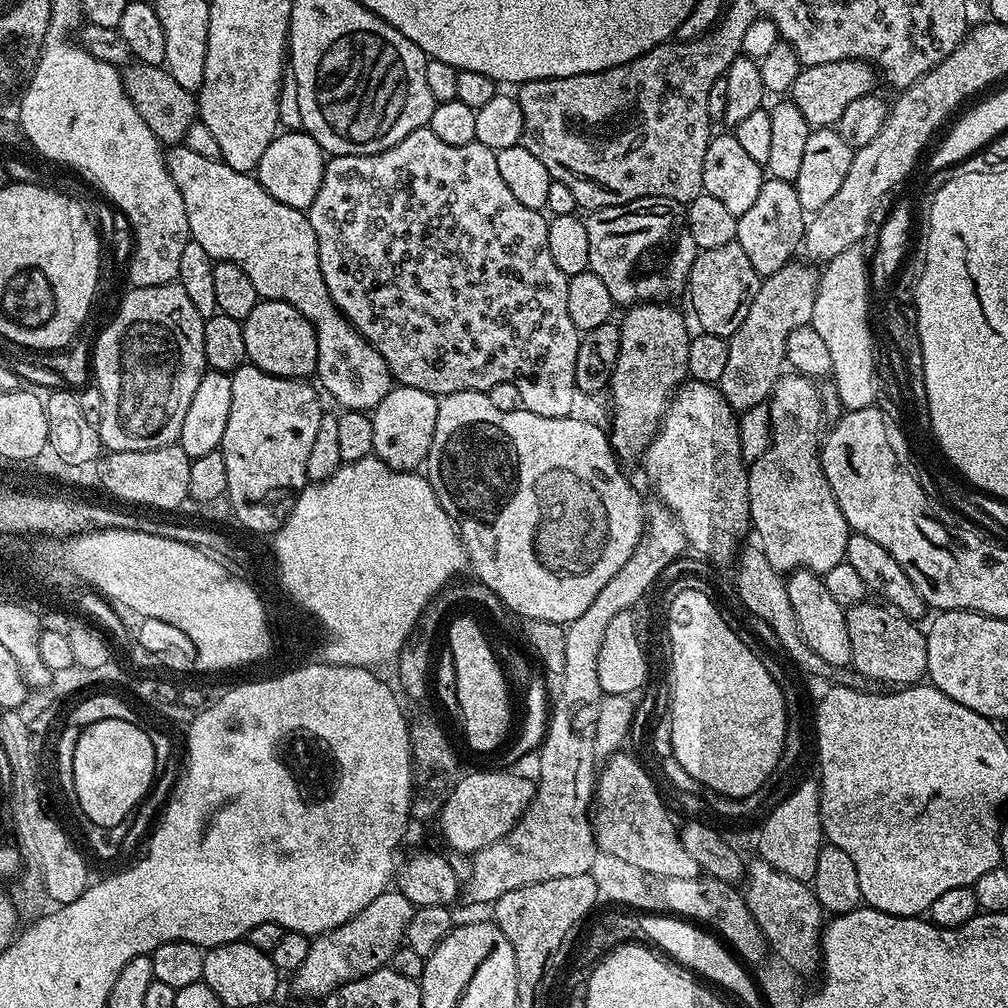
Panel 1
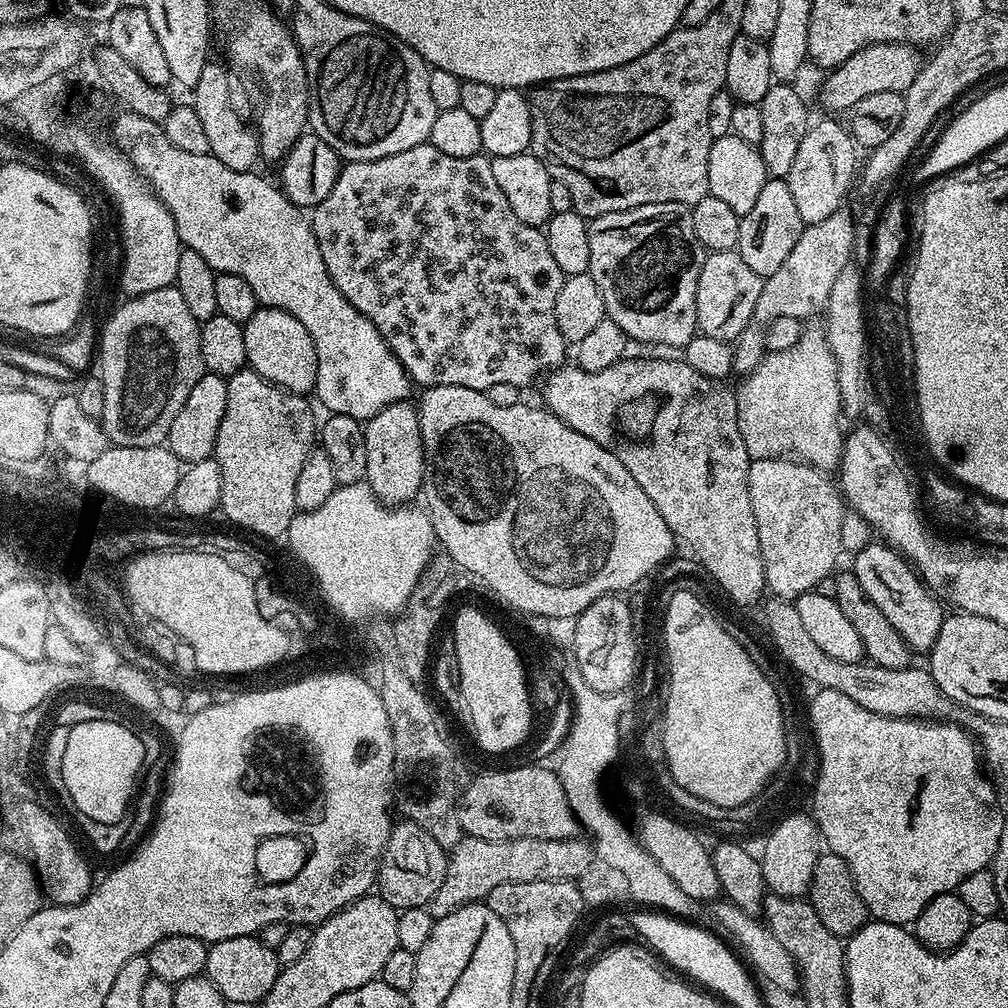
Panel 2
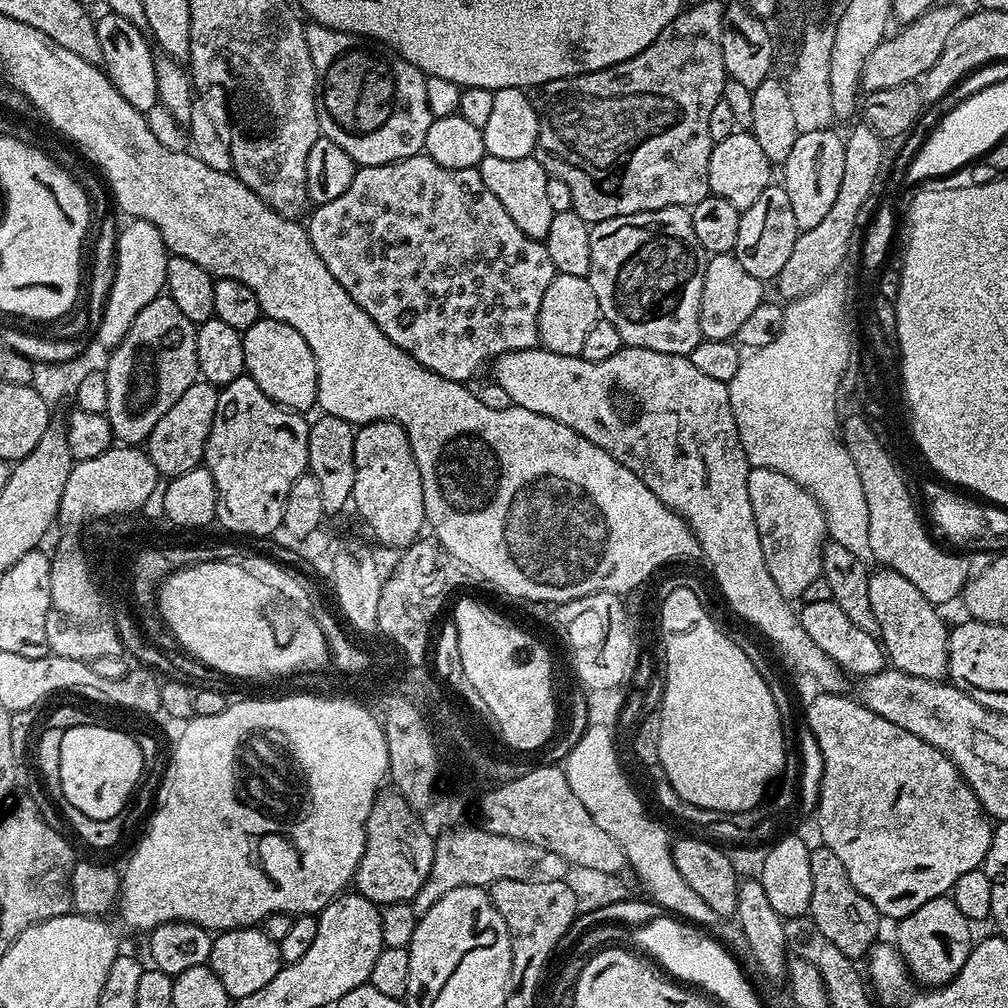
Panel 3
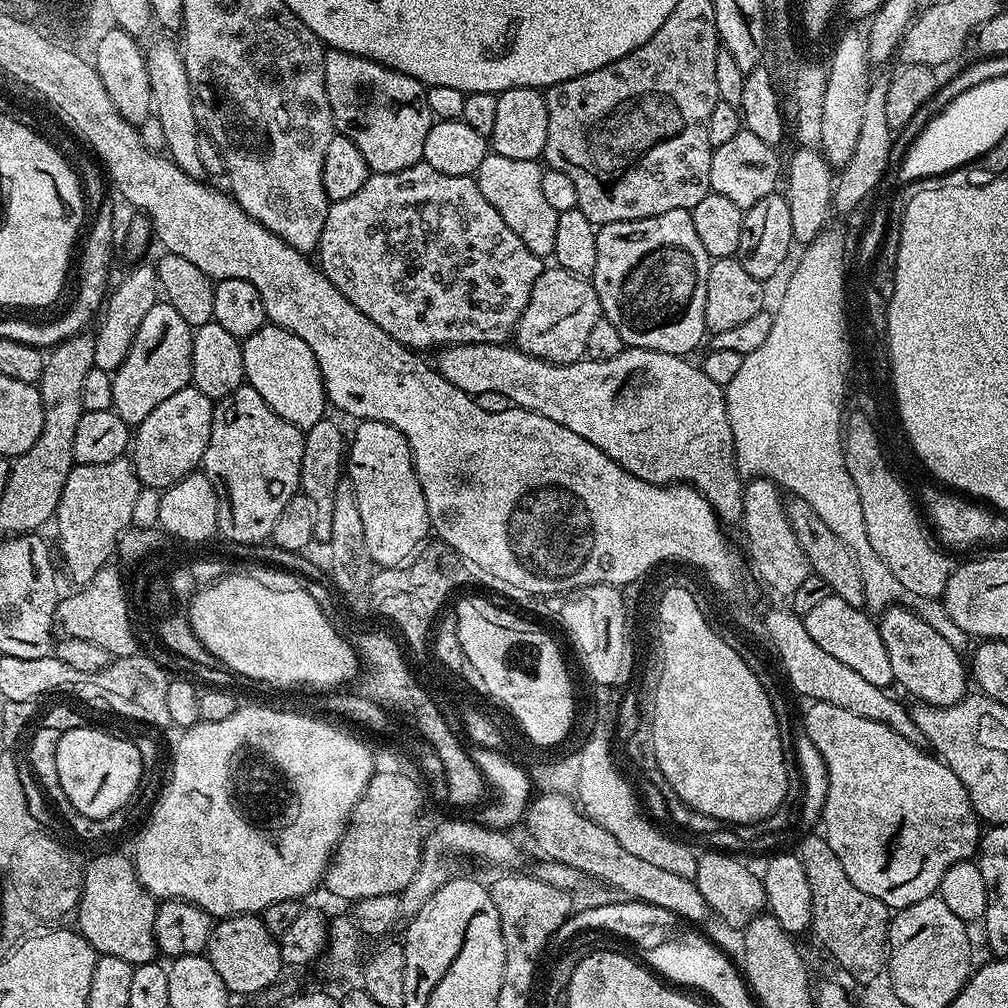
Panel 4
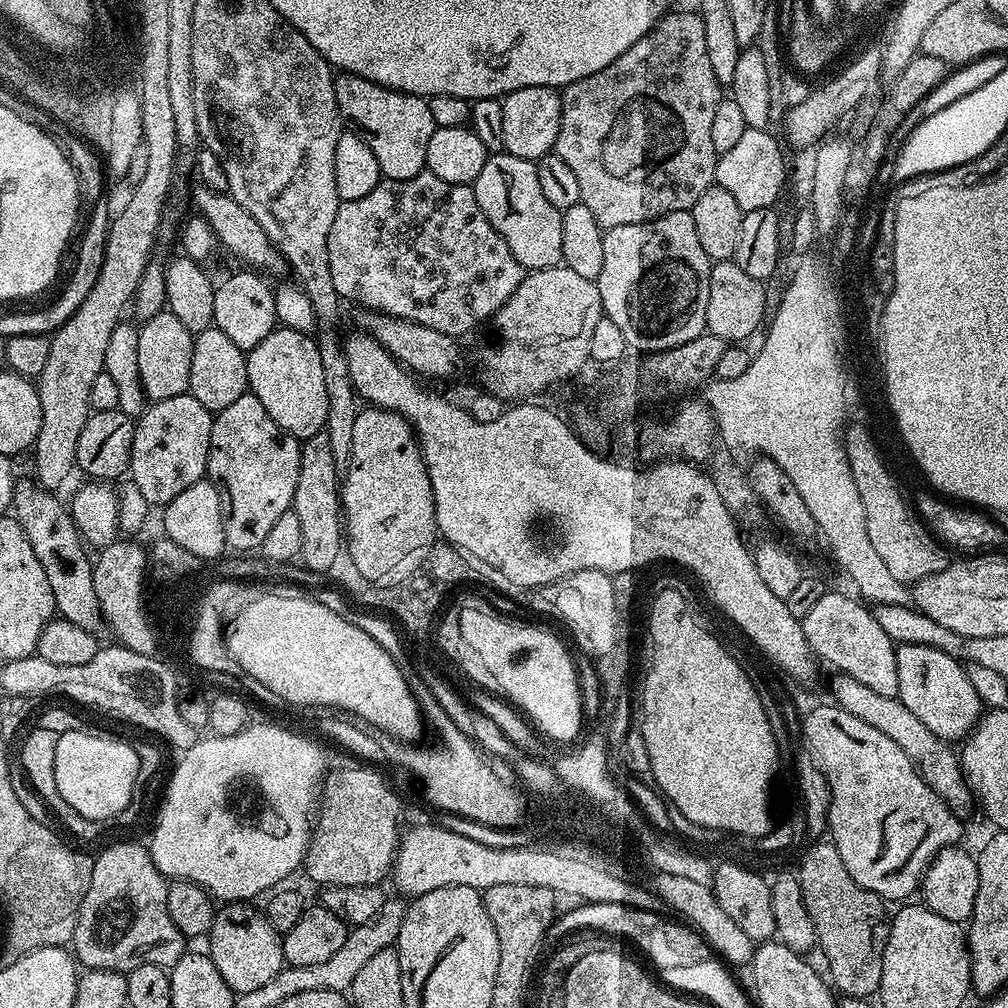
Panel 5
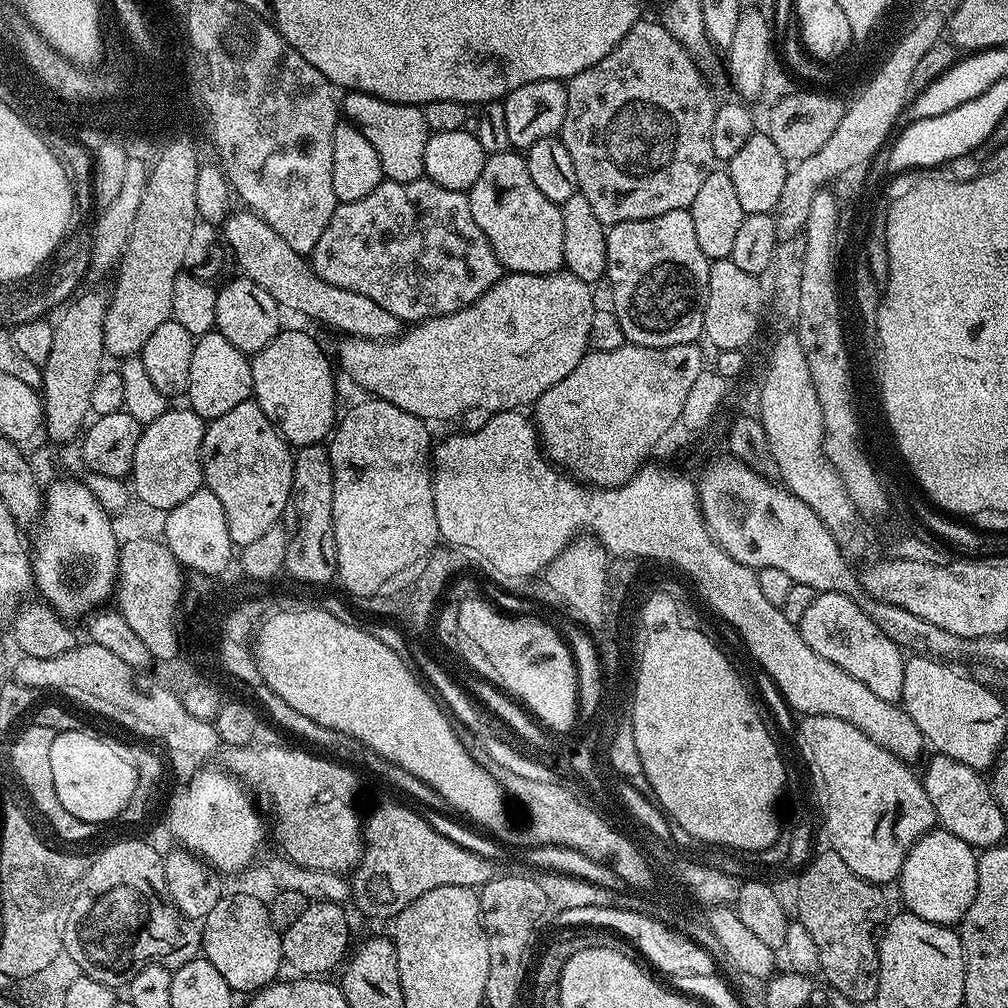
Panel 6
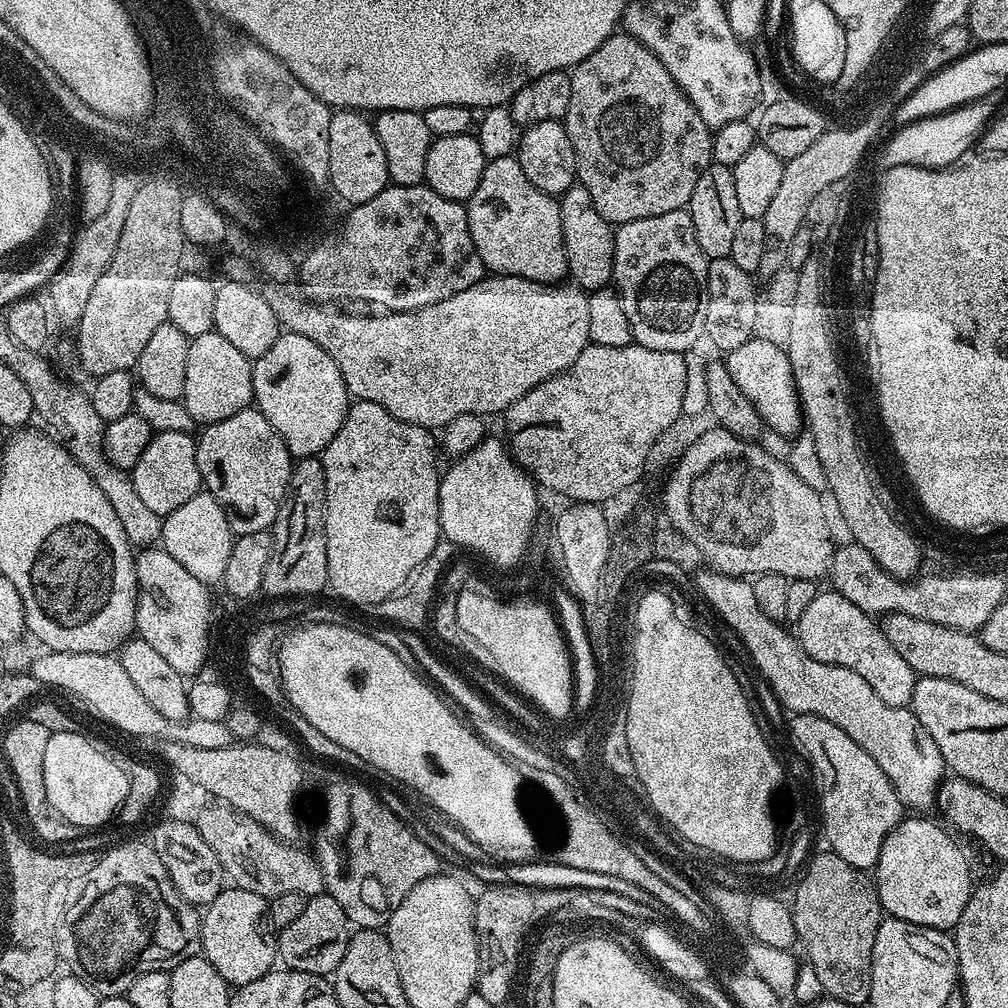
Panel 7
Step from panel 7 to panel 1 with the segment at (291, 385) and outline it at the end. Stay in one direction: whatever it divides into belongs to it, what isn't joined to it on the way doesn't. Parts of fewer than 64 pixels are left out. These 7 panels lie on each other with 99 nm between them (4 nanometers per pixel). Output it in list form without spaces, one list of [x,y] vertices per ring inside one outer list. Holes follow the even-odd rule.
[[[261,299],[250,310],[250,314],[242,321],[244,326],[244,337],[246,338],[246,354],[248,360],[261,368],[263,372],[269,372],[272,376],[285,376],[291,380],[302,380],[311,377],[316,371],[318,362],[318,342],[316,332],[312,324],[294,306],[290,306],[281,300]]]

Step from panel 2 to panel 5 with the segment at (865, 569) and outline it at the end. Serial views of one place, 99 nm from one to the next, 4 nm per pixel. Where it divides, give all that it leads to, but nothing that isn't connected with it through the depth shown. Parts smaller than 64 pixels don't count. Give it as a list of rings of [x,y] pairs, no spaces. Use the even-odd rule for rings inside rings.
[[[897,644],[896,661],[898,662],[898,699],[910,710],[910,714],[922,718],[934,734],[943,740],[956,742],[956,739],[967,737],[975,728],[977,720],[982,715],[982,701],[974,694],[974,686],[970,686],[967,667],[957,657],[946,654],[934,646],[922,644]]]

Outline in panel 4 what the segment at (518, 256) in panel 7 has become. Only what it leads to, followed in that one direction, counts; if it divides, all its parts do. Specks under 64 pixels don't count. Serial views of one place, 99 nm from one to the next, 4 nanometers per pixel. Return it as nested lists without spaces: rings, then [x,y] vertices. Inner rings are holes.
[[[490,154],[482,162],[482,166],[478,166],[474,179],[478,190],[482,190],[482,195],[486,197],[486,202],[490,202],[490,206],[494,206],[498,214],[502,214],[506,226],[510,226],[510,230],[514,230],[514,234],[518,234],[518,238],[526,242],[526,250],[541,258],[551,257],[560,213],[542,195],[541,165],[534,160]]]

